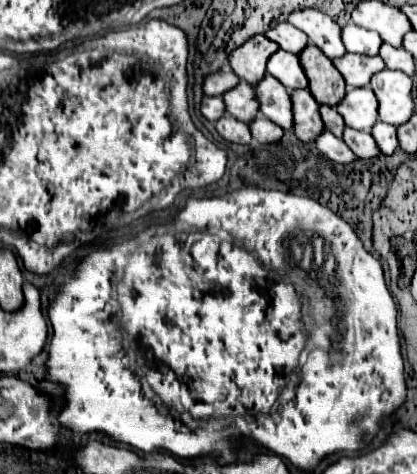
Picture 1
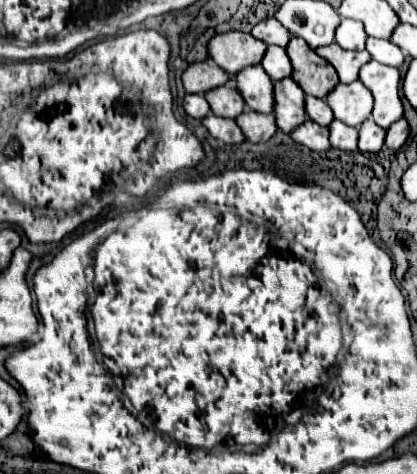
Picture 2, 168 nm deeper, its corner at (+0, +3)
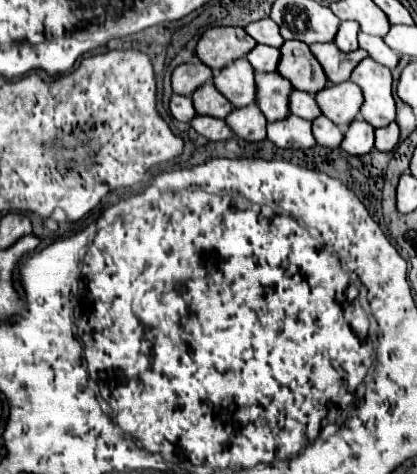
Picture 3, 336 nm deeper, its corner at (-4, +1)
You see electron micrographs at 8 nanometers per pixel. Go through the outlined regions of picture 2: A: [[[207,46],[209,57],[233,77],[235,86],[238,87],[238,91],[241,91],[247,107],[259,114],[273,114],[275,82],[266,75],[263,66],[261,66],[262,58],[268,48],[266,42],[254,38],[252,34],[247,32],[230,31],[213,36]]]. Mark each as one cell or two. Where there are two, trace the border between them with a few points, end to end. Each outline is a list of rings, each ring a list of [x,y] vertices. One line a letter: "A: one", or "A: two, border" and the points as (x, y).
A: two, border (260, 65), (254, 64), (244, 67), (233, 77)

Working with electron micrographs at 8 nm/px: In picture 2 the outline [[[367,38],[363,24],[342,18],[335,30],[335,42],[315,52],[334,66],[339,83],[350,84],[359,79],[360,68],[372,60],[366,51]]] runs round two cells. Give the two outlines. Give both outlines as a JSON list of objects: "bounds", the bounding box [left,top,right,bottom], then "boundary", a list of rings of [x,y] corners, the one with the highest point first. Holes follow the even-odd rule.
[{"bounds":[335,19,366,51],"boundary":[[[341,19],[335,30],[335,42],[344,50],[362,51],[366,49],[366,34],[363,24],[356,20]]]},{"bounds":[315,42,372,84],"boundary":[[[336,42],[317,48],[315,52],[332,64],[338,73],[339,83],[350,84],[359,79],[360,68],[372,60],[366,49],[362,51],[344,50]]]}]

